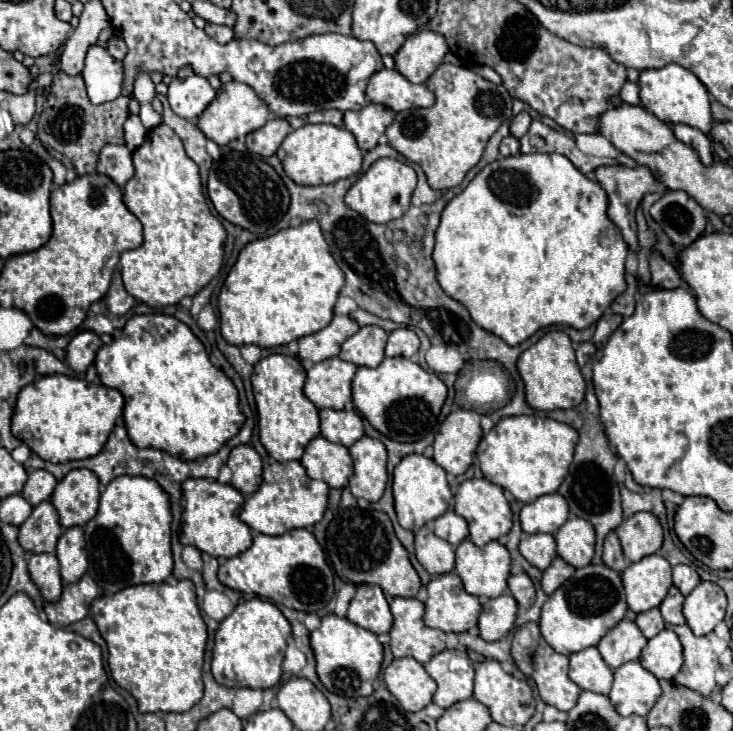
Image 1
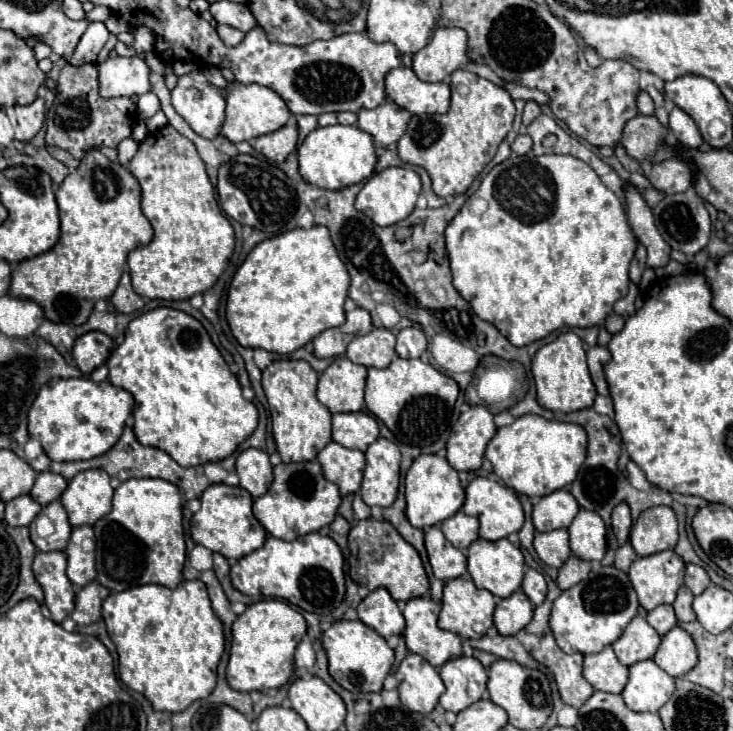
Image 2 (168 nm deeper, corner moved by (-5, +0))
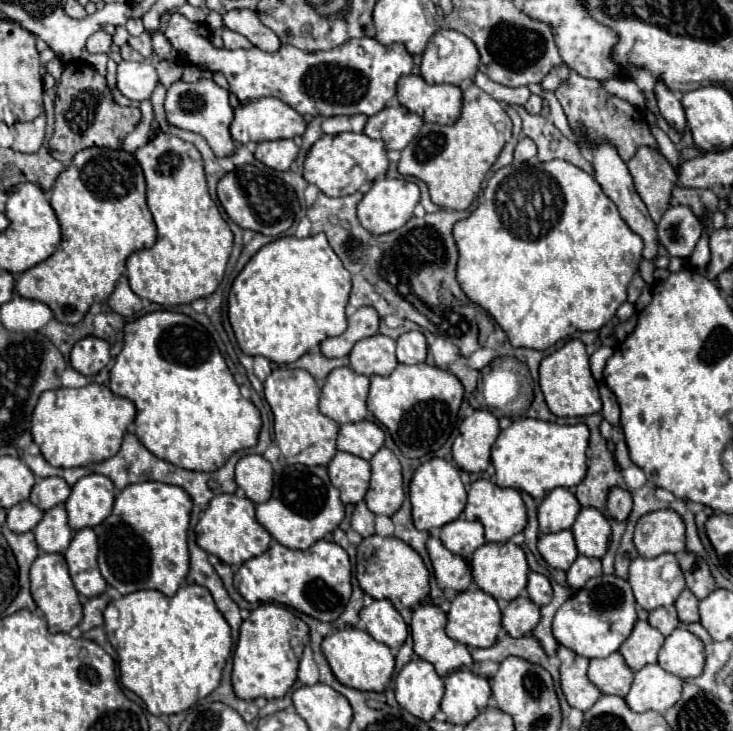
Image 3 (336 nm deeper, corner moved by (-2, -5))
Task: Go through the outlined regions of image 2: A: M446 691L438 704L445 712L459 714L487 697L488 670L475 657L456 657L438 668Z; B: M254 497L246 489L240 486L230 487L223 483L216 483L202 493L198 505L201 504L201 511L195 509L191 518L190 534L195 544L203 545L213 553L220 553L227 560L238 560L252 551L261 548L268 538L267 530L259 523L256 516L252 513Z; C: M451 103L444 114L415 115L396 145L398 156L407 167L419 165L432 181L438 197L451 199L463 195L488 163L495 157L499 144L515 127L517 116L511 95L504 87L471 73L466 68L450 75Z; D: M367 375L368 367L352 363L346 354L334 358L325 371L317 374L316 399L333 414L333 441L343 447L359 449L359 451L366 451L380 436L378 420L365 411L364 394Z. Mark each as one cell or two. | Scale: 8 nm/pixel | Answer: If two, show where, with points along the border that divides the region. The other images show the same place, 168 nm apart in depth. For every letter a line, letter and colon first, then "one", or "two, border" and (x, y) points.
A: one
B: one
C: one
D: two, border (364, 411), (337, 412), (333, 414)

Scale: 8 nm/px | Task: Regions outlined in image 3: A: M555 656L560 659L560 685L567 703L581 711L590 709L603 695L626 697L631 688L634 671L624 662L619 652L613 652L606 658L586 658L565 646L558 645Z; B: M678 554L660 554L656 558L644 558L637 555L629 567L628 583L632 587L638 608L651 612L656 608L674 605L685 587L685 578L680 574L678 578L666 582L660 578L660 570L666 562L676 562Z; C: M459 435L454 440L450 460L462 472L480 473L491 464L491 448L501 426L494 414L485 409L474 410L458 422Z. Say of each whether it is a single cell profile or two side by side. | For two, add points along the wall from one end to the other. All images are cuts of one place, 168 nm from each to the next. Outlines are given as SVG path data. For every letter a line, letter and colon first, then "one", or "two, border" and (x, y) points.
A: two, border (589, 659), (586, 669), (587, 678), (603, 694)
B: one
C: one

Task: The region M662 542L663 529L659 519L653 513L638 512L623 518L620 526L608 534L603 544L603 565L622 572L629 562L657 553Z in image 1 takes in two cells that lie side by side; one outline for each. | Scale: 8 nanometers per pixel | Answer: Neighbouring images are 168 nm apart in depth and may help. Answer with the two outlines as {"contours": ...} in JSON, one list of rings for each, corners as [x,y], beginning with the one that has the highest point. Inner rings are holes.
{"contours":[[[[638,512],[623,518],[615,533],[628,562],[640,561],[647,555],[657,553],[663,545],[661,523],[650,512]]],[[[612,531],[611,534],[608,534],[603,546],[603,565],[606,565],[606,567],[609,567],[609,569],[612,569],[616,572],[622,572],[626,570],[629,562],[624,558],[622,547],[615,531]]]]}

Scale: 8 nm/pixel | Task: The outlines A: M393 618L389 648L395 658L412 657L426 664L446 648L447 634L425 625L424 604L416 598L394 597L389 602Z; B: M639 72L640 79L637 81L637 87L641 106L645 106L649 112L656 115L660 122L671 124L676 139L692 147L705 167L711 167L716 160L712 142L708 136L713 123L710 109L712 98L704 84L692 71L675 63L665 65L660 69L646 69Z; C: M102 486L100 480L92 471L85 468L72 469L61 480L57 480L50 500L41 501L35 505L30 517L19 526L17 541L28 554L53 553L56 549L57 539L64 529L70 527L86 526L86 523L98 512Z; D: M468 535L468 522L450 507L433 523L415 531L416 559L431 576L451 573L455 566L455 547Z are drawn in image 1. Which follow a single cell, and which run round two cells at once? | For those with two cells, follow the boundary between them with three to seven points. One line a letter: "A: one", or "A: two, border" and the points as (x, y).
A: one
B: two, border (672, 125), (676, 123), (688, 124), (699, 128), (707, 135)
C: two, border (49, 500), (56, 511), (59, 524), (63, 529)
D: two, border (432, 523), (433, 532), (446, 540), (454, 548)

